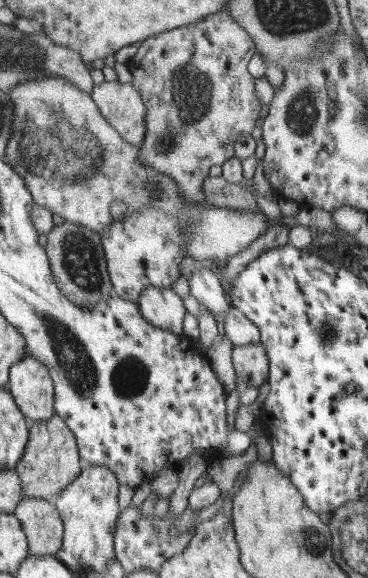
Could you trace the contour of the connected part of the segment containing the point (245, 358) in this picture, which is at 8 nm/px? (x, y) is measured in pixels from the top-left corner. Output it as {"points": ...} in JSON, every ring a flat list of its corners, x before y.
{"points":[[262,342,233,345,233,362,243,387,259,387,269,382,270,356]]}

